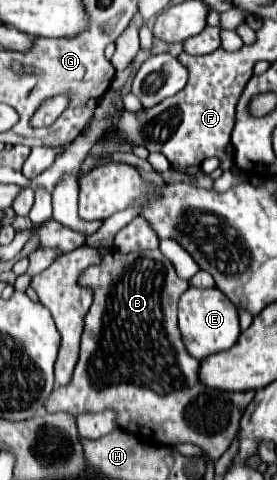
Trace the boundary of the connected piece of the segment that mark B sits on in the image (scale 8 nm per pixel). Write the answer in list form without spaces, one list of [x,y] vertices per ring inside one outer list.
[[[116,248],[100,250],[102,264],[90,266],[82,276],[80,284],[94,290],[94,302],[86,314],[86,326],[80,344],[80,360],[76,364],[72,382],[68,386],[58,386],[48,402],[48,412],[68,412],[74,416],[86,412],[116,412],[118,428],[136,436],[148,446],[176,446],[176,444],[196,444],[212,460],[218,460],[232,440],[240,432],[240,418],[246,406],[252,402],[254,392],[222,392],[204,388],[198,380],[200,360],[192,358],[182,344],[176,304],[184,290],[188,290],[188,280],[176,276],[176,270],[160,250],[144,250],[132,254],[120,254]]]

